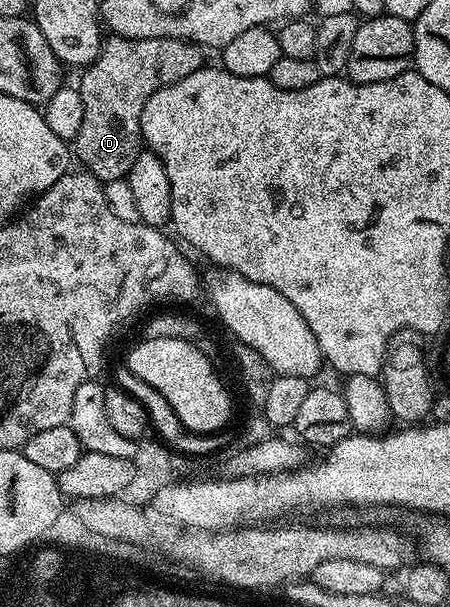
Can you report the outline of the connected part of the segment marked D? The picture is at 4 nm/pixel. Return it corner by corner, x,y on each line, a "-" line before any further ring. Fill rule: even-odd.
110,34
102,42
97,59
80,72
83,125
79,125
75,140
75,155
76,158
77,155
81,158
80,166
105,185
110,185
109,183
115,182
116,179
124,180
131,165
135,165
135,157
143,149
141,118
147,101
160,87
179,81
206,66
207,59
204,54
206,55
206,52
200,46
187,39
132,40
131,37

